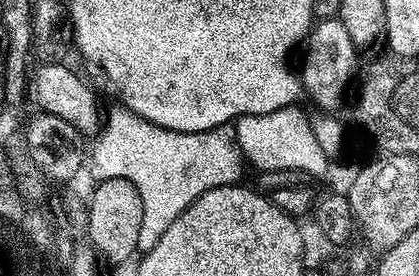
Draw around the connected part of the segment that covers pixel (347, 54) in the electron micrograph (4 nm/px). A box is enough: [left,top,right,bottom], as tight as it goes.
[300,17,360,113]

